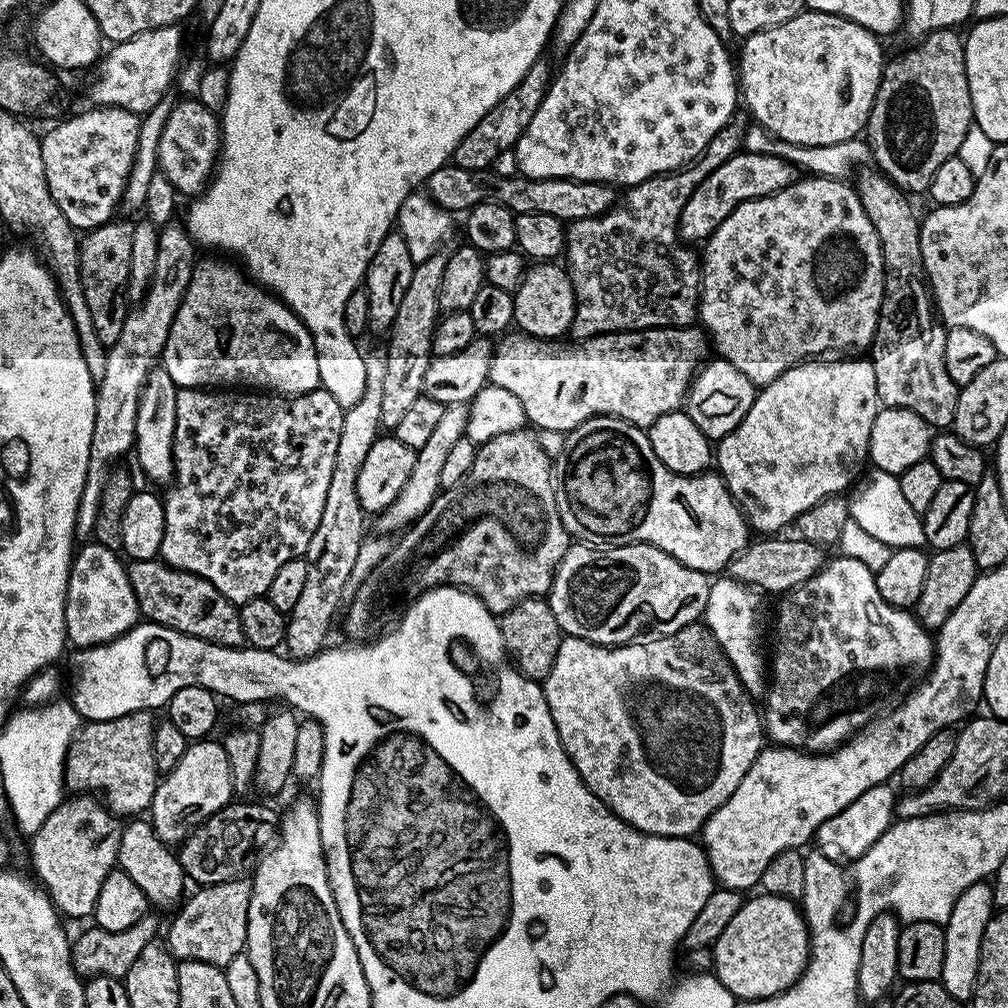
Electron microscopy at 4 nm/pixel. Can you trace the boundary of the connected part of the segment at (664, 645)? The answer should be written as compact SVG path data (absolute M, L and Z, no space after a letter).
M707 623L688 624L669 636L661 635L660 640L648 640L645 644L633 642L605 646L592 644L589 640L564 636L558 646L558 658L550 670L550 674L542 682L544 697L550 710L550 718L554 718L554 726L558 730L558 738L570 758L570 762L578 770L582 782L599 800L604 803L618 818L622 818L632 828L645 832L648 836L683 836L692 838L703 829L704 824L738 790L746 770L758 758L760 749L766 744L766 725L758 711L758 704L742 686L734 666L726 658L718 638L708 628Z

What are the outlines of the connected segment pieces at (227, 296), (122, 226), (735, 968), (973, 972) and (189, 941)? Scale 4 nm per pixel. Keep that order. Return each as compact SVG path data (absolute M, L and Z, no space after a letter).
M201 259L192 271L190 286L186 286L182 306L174 314L174 326L170 326L170 338L166 338L162 357L166 374L174 378L177 389L216 390L221 386L248 386L251 380L257 380L269 393L301 396L321 387L316 347L306 326L279 296L261 288L233 264Z
M113 218L107 224L85 231L80 246L80 281L82 294L86 298L86 306L90 306L90 318L94 318L94 330L98 334L98 342L105 346L118 342L122 334L122 322L126 322L130 311L127 303L112 304L121 299L128 287L130 274L130 246L134 238L134 227L131 223Z
M749 895L712 945L714 975L737 1001L768 999L786 991L803 974L809 958L809 932L797 901Z
M981 882L966 886L966 890L958 894L958 902L954 902L950 918L942 925L946 954L942 954L942 974L939 982L955 1000L968 1002L972 999L972 991L978 978L978 962L982 954L982 934L986 934L986 926L992 921L993 915L991 883Z
M237 878L230 882L205 884L195 890L197 892L192 897L189 895L179 905L180 913L173 918L168 928L166 947L177 961L197 960L225 968L235 956L245 951L248 943L251 879Z

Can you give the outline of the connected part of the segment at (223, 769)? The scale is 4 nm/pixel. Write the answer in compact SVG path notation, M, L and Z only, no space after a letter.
M216 738L197 740L189 743L178 766L163 773L157 783L150 809L150 823L163 844L176 846L188 837L189 830L233 803L233 800L230 762L226 762L223 743Z

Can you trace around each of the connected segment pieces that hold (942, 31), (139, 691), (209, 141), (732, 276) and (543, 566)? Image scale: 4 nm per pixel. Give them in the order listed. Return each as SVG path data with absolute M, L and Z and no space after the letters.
M935 28L926 36L915 41L913 48L905 50L884 65L884 75L876 91L876 101L868 115L866 141L872 149L871 159L875 167L905 193L927 193L934 178L934 170L942 166L951 156L957 155L966 132L970 130L972 119L972 99L970 82L966 78L966 58L964 57L964 36L956 28Z
M138 622L117 640L73 651L68 660L72 679L70 699L85 721L113 720L131 712L163 709L182 686L202 686L237 705L254 699L253 649L227 648L200 637L187 636L166 625Z
M195 98L180 101L177 99L170 110L170 118L166 118L166 126L162 126L162 138L158 141L158 171L166 176L181 197L195 198L207 189L214 175L214 165L217 163L221 147L222 137L217 113L202 106L202 102Z
M809 175L806 179L798 178L790 186L770 194L766 198L754 198L750 202L742 202L722 226L712 231L711 236L703 241L702 263L700 265L700 303L698 305L698 324L706 333L715 355L719 359L730 362L730 366L738 366L746 378L757 386L774 382L784 371L795 364L823 357L825 354L844 354L847 348L867 349L876 333L878 314L882 306L884 293L884 263L882 250L878 242L878 234L874 226L870 226L870 218L866 218L866 210L862 210L862 202L858 198L855 187L843 179L832 179L826 176Z
M527 427L520 428L517 432L510 434L500 434L498 438L490 438L490 442L479 445L474 458L474 466L470 466L470 474L466 474L466 478L462 478L462 482L458 482L458 486L450 486L443 489L433 500L433 504L429 506L425 512L410 524L400 535L400 541L393 543L388 549L388 553L382 558L382 562L372 571L366 578L366 582L362 582L362 586L351 597L352 605L343 613L344 628L349 632L349 637L364 638L368 631L372 628L372 623L376 620L376 599L379 596L408 596L407 598L415 598L428 592L431 588L441 586L451 586L453 588L462 588L466 592L473 592L474 595L481 600L488 609L494 614L503 614L509 612L511 608L518 602L523 600L534 600L537 598L547 597L548 592L552 589L554 582L554 574L558 570L558 566L562 562L562 558L566 554L566 550L570 546L570 537L566 526L562 526L562 518L558 518L558 506L556 505L556 490L554 487L554 460L548 456L542 446L539 445L539 438L535 431L529 430Z

